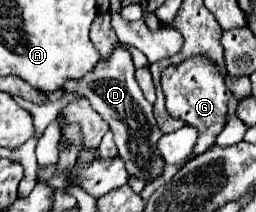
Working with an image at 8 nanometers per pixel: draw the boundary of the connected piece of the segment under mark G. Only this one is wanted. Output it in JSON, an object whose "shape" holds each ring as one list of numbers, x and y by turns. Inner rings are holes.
{"shape":[[194,56,190,60,184,60,178,66,168,66,162,72,162,90,166,96,166,110,172,118,182,120,186,126,192,126,198,130,198,142,194,146,194,158,202,152,206,152,210,146,214,146,216,136,222,132,228,120,228,100,230,92,226,90,222,76,218,74,218,68,208,62,202,56]]}

